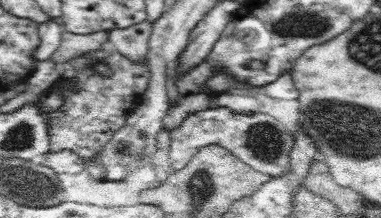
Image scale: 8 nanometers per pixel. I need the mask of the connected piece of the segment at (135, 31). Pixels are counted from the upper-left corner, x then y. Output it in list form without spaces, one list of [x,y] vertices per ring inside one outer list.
[[[144,20],[130,27],[110,30],[107,40],[116,47],[116,51],[130,59],[146,59],[152,27],[152,22]]]

